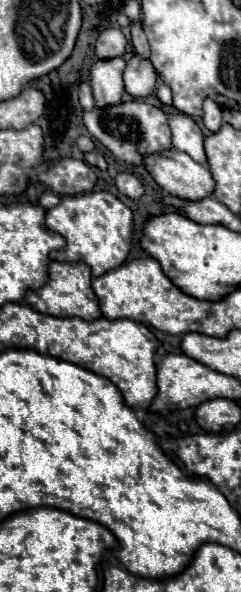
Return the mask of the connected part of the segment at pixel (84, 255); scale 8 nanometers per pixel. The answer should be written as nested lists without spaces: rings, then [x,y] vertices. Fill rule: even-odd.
[[[105,190],[63,196],[59,206],[47,210],[45,226],[67,240],[65,250],[53,252],[51,258],[59,262],[85,262],[91,266],[91,274],[95,278],[119,268],[133,246],[133,212],[119,198]]]

